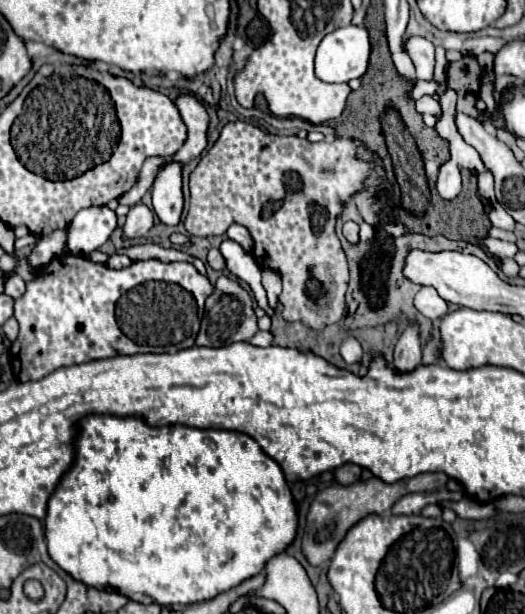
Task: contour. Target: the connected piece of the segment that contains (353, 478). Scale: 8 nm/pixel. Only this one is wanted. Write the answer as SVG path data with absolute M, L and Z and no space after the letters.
M343 464L343 466L339 466L333 474L335 474L335 482L337 482L337 484L349 486L351 482L357 482L357 480L359 480L361 468L355 466L355 464Z

